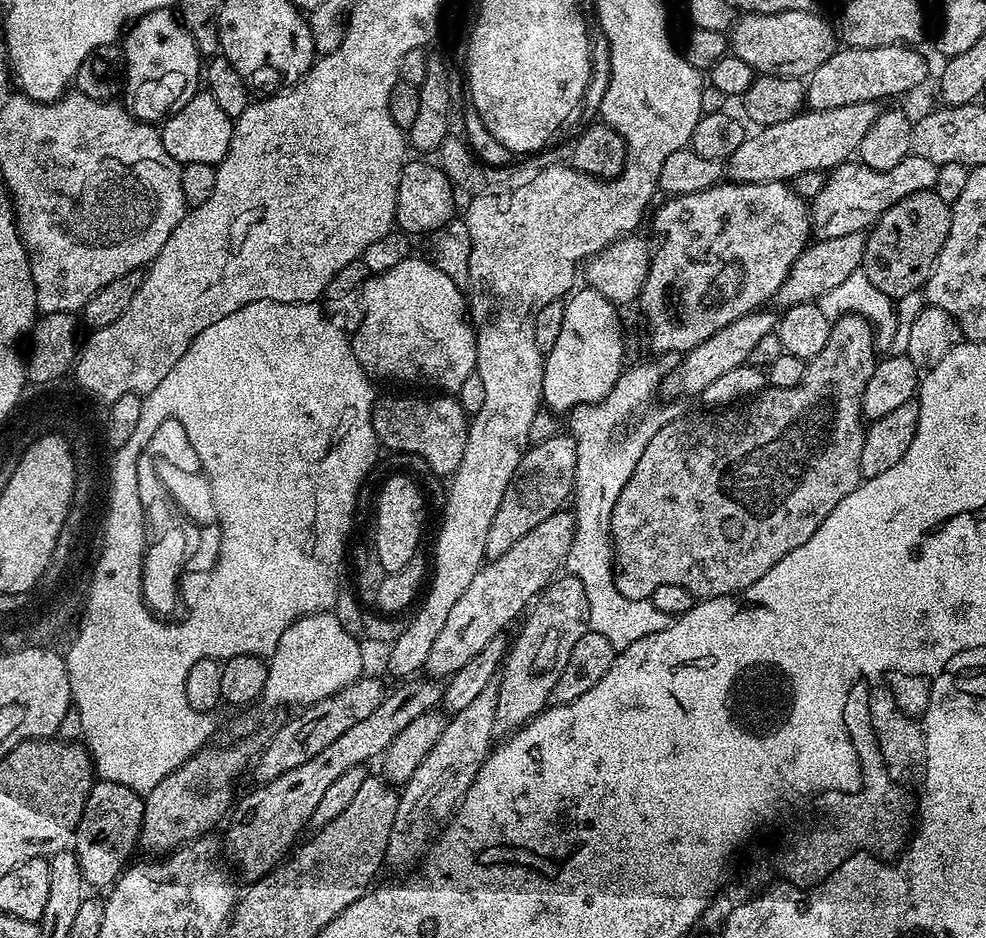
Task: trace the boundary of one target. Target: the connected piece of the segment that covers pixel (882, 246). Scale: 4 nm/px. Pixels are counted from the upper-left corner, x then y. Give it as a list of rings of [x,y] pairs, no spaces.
[[[935,190],[915,192],[885,210],[872,225],[864,241],[862,270],[874,286],[893,301],[903,301],[911,292],[920,292],[932,267],[940,244],[946,242],[952,209]]]

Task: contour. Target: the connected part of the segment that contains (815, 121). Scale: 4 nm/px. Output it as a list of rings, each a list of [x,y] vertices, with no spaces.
[[[874,102],[842,105],[837,109],[806,110],[787,119],[786,122],[775,123],[756,130],[756,134],[747,135],[741,146],[726,161],[726,176],[729,181],[739,184],[764,181],[791,181],[800,174],[816,170],[831,170],[837,165],[851,159],[859,149],[862,138],[869,132],[870,126],[880,113]]]

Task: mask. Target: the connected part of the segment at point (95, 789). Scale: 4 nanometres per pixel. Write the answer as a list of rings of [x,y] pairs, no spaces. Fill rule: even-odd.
[[[102,779],[93,783],[74,837],[74,851],[85,885],[92,887],[93,884],[96,888],[107,889],[120,879],[121,872],[133,859],[132,851],[137,851],[140,843],[140,831],[144,825],[144,802],[145,797],[130,790],[130,786]]]

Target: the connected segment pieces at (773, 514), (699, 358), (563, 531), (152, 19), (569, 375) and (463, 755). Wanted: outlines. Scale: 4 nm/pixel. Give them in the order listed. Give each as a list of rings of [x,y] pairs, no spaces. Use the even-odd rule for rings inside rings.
[[[847,314],[837,319],[832,324],[830,336],[823,350],[804,366],[802,378],[793,388],[784,392],[768,392],[761,396],[744,416],[696,416],[693,420],[684,420],[681,416],[677,420],[670,421],[650,442],[646,442],[646,450],[642,450],[642,456],[634,466],[634,474],[630,474],[630,480],[626,486],[622,486],[622,494],[618,494],[618,502],[614,502],[614,510],[610,518],[610,530],[612,531],[612,573],[614,574],[614,586],[622,598],[631,600],[647,600],[658,586],[683,586],[694,598],[711,598],[714,596],[731,596],[743,593],[770,566],[782,562],[790,550],[802,546],[818,526],[838,506],[846,494],[850,494],[862,482],[859,468],[859,458],[862,455],[862,446],[866,431],[865,421],[862,419],[862,396],[867,382],[878,363],[878,345],[873,335],[873,327],[866,319],[857,314]]]
[[[757,310],[748,315],[730,322],[728,326],[722,326],[710,338],[706,338],[698,346],[694,346],[689,352],[683,353],[680,364],[680,388],[685,392],[685,397],[691,398],[700,391],[709,391],[711,384],[718,380],[724,380],[727,371],[734,371],[741,367],[743,360],[753,355],[756,347],[776,327],[777,317],[771,316],[765,310]]]
[[[558,510],[539,526],[534,526],[525,538],[516,542],[506,553],[482,564],[466,591],[450,610],[441,633],[434,640],[425,664],[425,671],[434,678],[447,678],[470,662],[479,650],[529,607],[567,561],[573,541],[575,517],[566,510]]]
[[[172,8],[138,17],[123,40],[124,80],[128,83],[124,88],[123,107],[138,120],[163,121],[181,101],[197,91],[199,80],[201,83],[202,57],[198,46]]]
[[[581,287],[567,297],[562,330],[554,348],[544,357],[543,403],[552,408],[571,410],[599,404],[610,394],[625,367],[624,328],[620,325],[617,305],[596,288]]]
[[[495,683],[486,686],[486,690],[482,690],[482,694],[478,694],[478,698],[466,706],[466,710],[451,713],[430,754],[422,758],[418,770],[414,770],[414,774],[410,774],[408,781],[399,789],[400,801],[384,855],[384,863],[389,869],[392,867],[394,871],[404,873],[415,869],[442,826],[451,820],[452,813],[464,801],[465,794],[476,780],[478,770],[494,747],[492,735],[498,732],[496,692]]]

